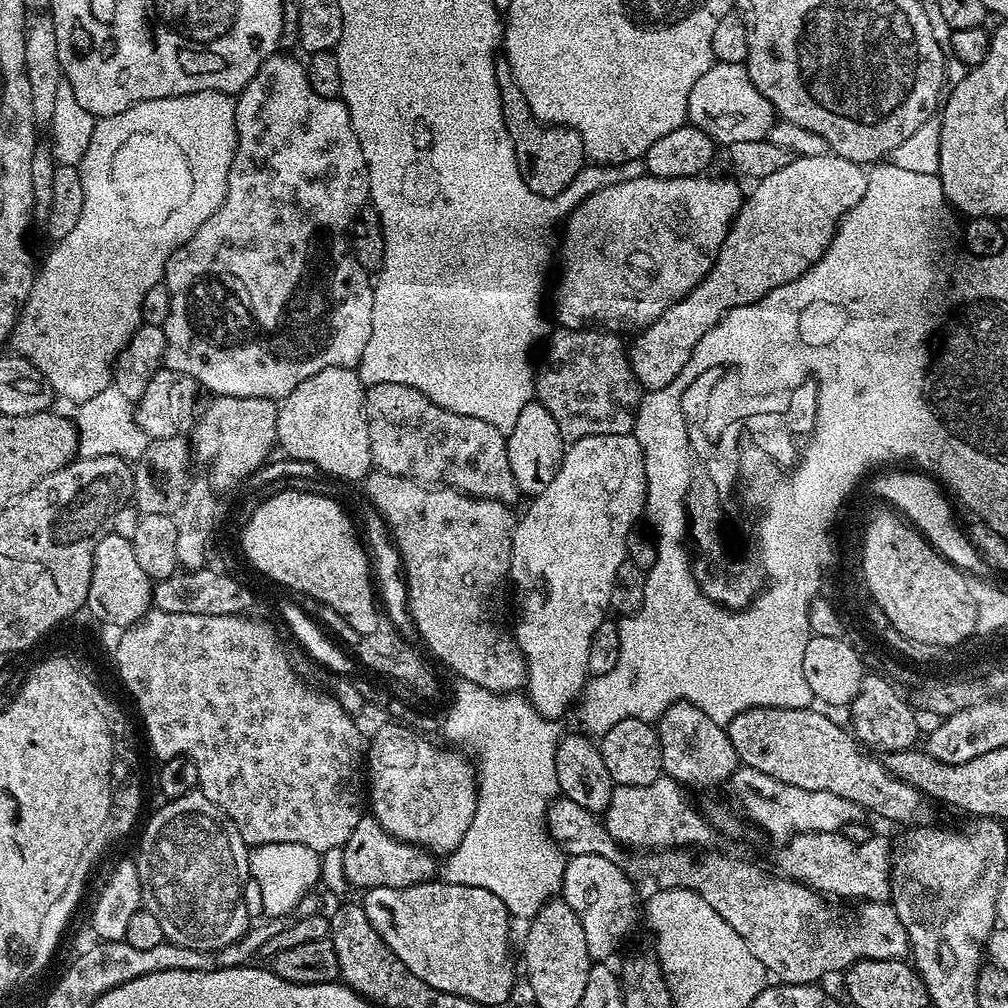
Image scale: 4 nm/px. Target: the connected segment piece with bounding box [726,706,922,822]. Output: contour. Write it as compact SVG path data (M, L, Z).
M748 708L738 713L726 725L737 761L783 784L838 794L884 820L904 822L916 815L922 801L918 789L899 780L879 759L871 760L847 727L839 728L826 713L814 709Z

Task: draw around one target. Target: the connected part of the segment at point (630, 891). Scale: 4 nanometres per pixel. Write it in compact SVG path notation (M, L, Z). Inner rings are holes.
M576 855L564 866L561 897L576 913L585 933L587 950L594 962L607 961L629 934L639 917L635 884L623 867L601 855Z

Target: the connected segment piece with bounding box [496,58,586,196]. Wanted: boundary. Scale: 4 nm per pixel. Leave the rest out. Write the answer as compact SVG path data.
M497 59L496 81L500 87L504 125L512 139L518 170L526 186L530 186L530 190L539 196L557 196L570 186L570 182L574 182L574 178L586 166L582 138L572 128L549 126L537 120L526 98L522 98L518 82L514 82L507 59Z

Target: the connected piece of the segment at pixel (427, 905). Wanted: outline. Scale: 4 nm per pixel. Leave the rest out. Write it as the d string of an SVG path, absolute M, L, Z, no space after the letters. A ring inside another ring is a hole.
M443 878L423 880L420 884L405 888L369 888L363 893L362 903L370 926L378 930L382 942L398 954L402 966L410 970L426 986L470 998L482 1006L504 1004L512 992L512 956L508 953L508 920L510 913L502 906L502 898L482 890L478 886L447 884Z

